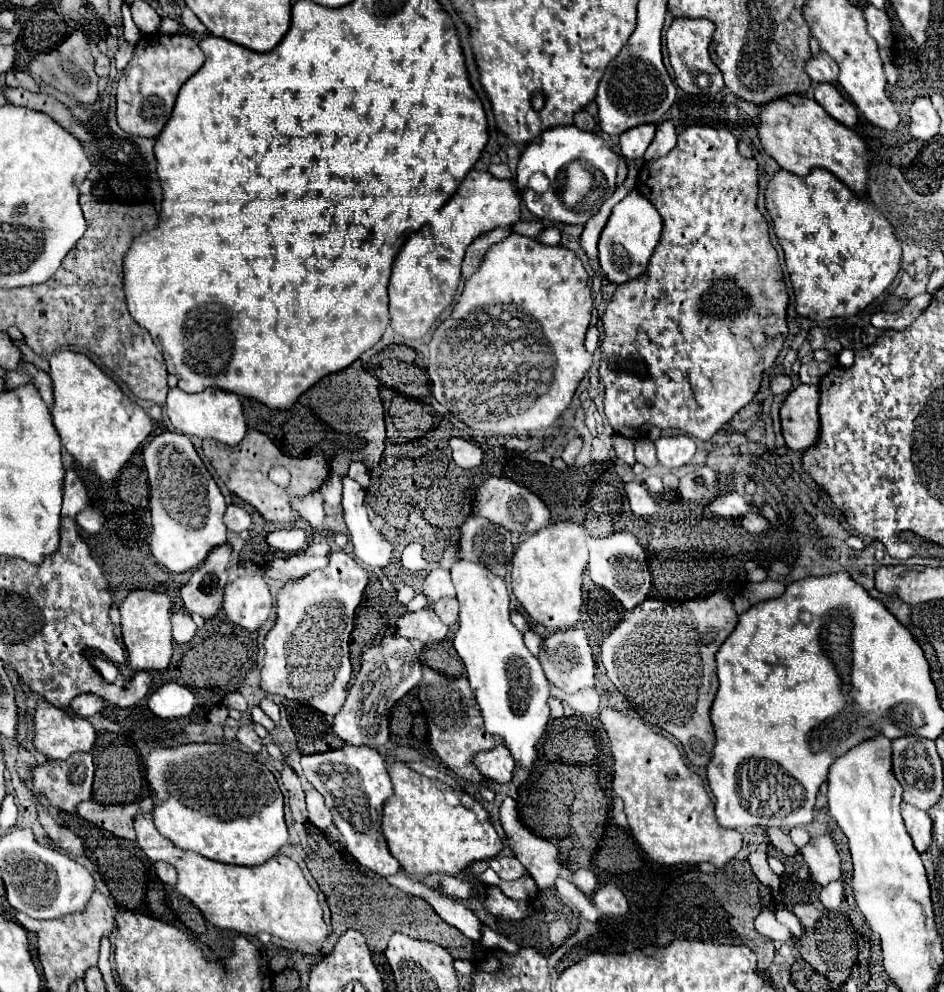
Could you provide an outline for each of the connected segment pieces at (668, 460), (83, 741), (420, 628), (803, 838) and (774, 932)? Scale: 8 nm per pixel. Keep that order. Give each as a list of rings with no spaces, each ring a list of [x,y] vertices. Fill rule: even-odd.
[[[661,436],[655,440],[657,460],[667,466],[669,470],[687,466],[695,454],[695,442],[689,436]]]
[[[47,700],[37,702],[37,710],[33,716],[33,746],[47,756],[47,760],[65,760],[75,752],[89,752],[95,742],[95,730],[91,722],[61,708],[55,708]]]
[[[423,608],[419,612],[411,612],[399,618],[397,622],[397,633],[411,640],[421,640],[421,642],[437,642],[443,640],[447,634],[447,626],[439,620],[439,616]]]
[[[793,828],[793,830],[789,832],[789,836],[791,836],[791,840],[793,840],[793,844],[795,844],[797,848],[803,848],[803,846],[809,842],[809,838],[811,838],[805,828]]]
[[[763,910],[757,920],[755,920],[755,928],[759,934],[771,938],[773,942],[787,942],[791,938],[791,932],[777,922],[775,914],[771,910]]]

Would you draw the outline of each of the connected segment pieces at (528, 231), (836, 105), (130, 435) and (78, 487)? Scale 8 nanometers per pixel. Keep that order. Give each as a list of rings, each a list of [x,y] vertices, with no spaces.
[[[519,220],[517,224],[511,226],[513,232],[521,234],[521,236],[529,236],[529,238],[537,238],[539,232],[543,230],[543,224],[537,220]]]
[[[819,84],[815,88],[815,100],[827,110],[829,116],[833,116],[843,126],[853,126],[857,122],[857,110],[855,106],[833,86],[833,84]]]
[[[61,350],[51,356],[49,364],[55,394],[51,414],[63,448],[83,470],[95,472],[103,482],[113,482],[119,476],[119,470],[139,448],[139,444],[151,434],[153,420],[139,404],[127,398],[121,388],[109,376],[105,376],[87,356],[75,354],[71,350]]]
[[[69,470],[65,474],[65,488],[63,488],[63,516],[75,518],[77,512],[81,512],[87,506],[87,490],[81,482],[81,478],[77,476],[75,470]]]

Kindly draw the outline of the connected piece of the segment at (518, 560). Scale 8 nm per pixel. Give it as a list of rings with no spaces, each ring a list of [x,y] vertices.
[[[551,524],[527,536],[515,550],[511,562],[511,590],[535,622],[551,630],[571,628],[581,616],[581,584],[587,582],[587,561],[585,528],[579,524]]]

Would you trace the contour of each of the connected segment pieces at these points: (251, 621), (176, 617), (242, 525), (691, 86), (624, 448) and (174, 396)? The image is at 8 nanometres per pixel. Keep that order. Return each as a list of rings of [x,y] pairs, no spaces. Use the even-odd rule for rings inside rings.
[[[261,574],[239,576],[225,586],[223,610],[227,618],[249,632],[257,630],[269,618],[271,608],[273,600]]]
[[[187,612],[173,614],[171,624],[173,624],[173,640],[175,642],[189,642],[197,630],[195,622],[191,620],[191,614],[187,614]]]
[[[229,504],[227,512],[225,512],[225,526],[231,532],[243,532],[251,526],[251,516],[241,506]]]
[[[675,18],[667,30],[669,60],[675,72],[675,82],[689,94],[717,94],[723,88],[723,76],[709,58],[709,44],[715,24],[707,18]]]
[[[613,434],[611,442],[613,442],[613,448],[617,452],[617,458],[623,460],[625,464],[633,466],[635,464],[635,456],[633,456],[633,444],[635,444],[635,440],[629,440],[629,438],[621,436],[621,434]]]
[[[171,388],[167,394],[165,412],[177,432],[187,434],[187,436],[197,436],[201,440],[213,438],[227,446],[237,446],[247,432],[239,398],[235,394],[213,390],[213,388],[207,388],[201,394],[185,394],[179,388]]]

